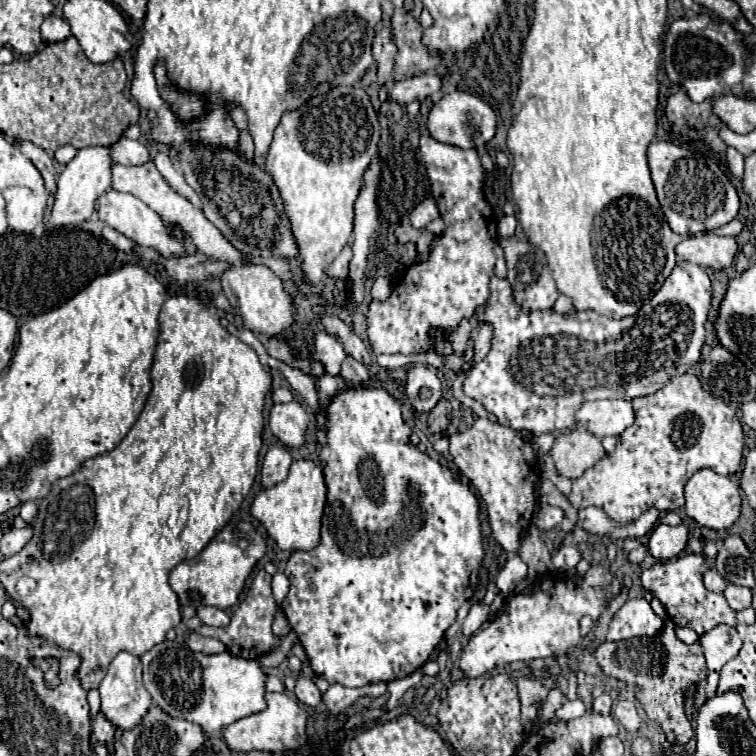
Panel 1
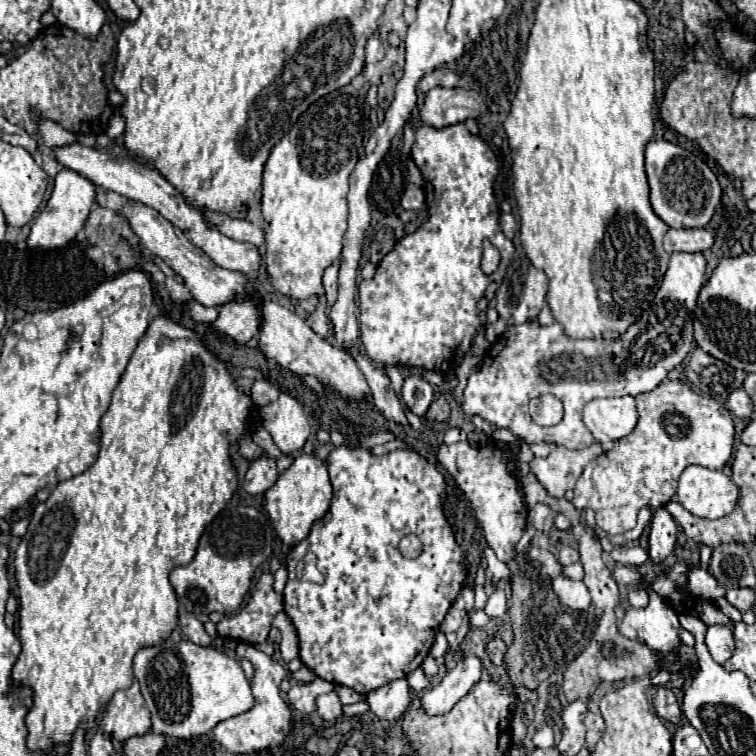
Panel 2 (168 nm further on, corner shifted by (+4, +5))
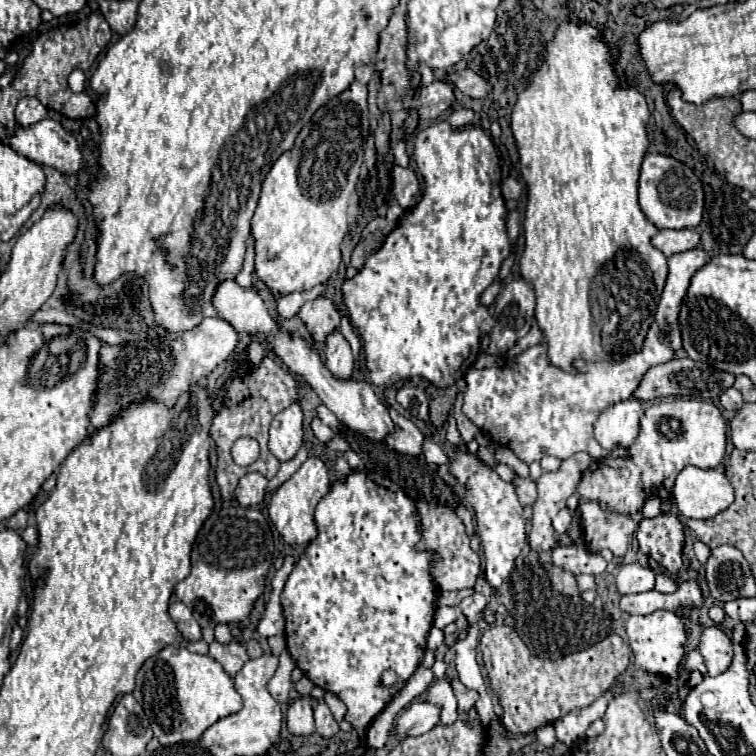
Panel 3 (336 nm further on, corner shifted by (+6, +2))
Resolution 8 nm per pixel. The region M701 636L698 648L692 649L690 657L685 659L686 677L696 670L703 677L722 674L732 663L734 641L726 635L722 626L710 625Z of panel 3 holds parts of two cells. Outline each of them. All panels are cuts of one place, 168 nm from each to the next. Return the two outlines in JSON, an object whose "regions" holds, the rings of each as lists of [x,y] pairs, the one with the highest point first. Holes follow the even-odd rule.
{"regions":[[[[720,625],[706,627],[701,636],[697,649],[704,658],[707,676],[724,673],[732,663],[734,641],[726,635]]],[[[692,649],[690,651],[690,657],[685,659],[686,663],[686,677],[690,677],[693,671],[699,671],[704,675],[703,677],[707,676],[707,667],[704,662],[704,658],[698,649]]]]}

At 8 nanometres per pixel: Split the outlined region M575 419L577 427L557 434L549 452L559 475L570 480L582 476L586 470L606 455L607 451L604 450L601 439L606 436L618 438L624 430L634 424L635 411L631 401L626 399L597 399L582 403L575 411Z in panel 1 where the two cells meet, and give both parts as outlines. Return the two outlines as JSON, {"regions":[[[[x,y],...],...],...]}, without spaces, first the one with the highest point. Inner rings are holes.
{"regions":[[[[597,399],[582,403],[575,411],[575,419],[577,426],[600,440],[606,436],[618,438],[634,424],[635,411],[626,399]]],[[[581,426],[557,434],[549,452],[559,475],[570,480],[582,476],[606,453],[601,440]]]]}

